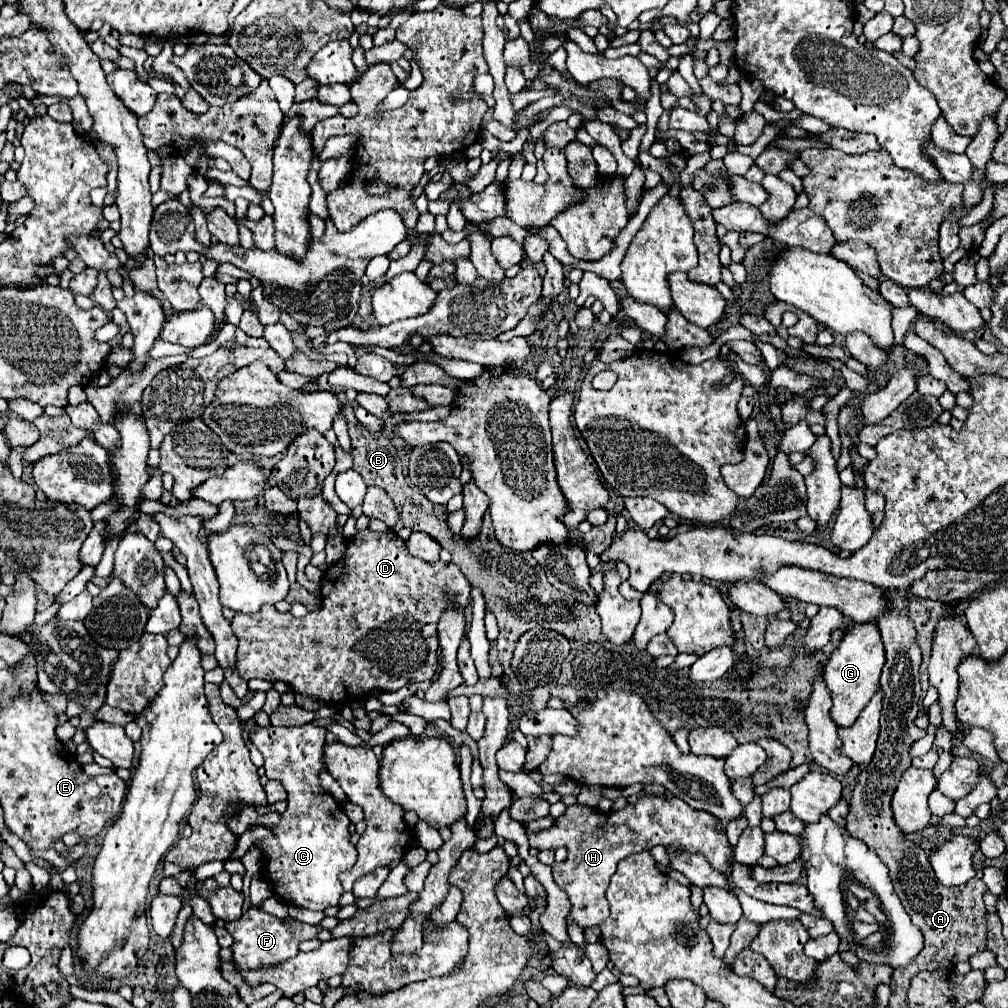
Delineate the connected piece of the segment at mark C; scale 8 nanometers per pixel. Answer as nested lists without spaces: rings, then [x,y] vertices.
[[[307,723],[301,727],[255,727],[249,733],[251,743],[265,757],[267,779],[275,779],[287,791],[287,809],[281,821],[269,827],[273,837],[255,841],[263,851],[263,877],[271,891],[297,907],[323,911],[337,905],[343,895],[339,873],[347,871],[357,861],[357,849],[349,843],[349,819],[341,805],[319,785],[323,767],[325,729]]]

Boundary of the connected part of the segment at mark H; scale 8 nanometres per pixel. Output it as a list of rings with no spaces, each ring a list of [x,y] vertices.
[[[643,795],[635,805],[627,805],[615,813],[601,813],[593,807],[571,805],[567,813],[557,819],[551,829],[527,831],[527,823],[521,823],[525,835],[529,837],[529,845],[537,849],[559,849],[567,847],[569,857],[563,863],[553,863],[552,875],[555,883],[569,895],[571,913],[567,921],[575,921],[581,929],[599,925],[605,915],[609,915],[609,903],[605,899],[605,891],[609,879],[617,867],[617,863],[629,855],[649,851],[655,845],[679,845],[687,851],[699,851],[707,857],[707,861],[717,869],[725,871],[727,859],[731,855],[731,847],[725,835],[725,829],[719,821],[703,811],[695,811],[685,805],[681,799],[661,799]]]

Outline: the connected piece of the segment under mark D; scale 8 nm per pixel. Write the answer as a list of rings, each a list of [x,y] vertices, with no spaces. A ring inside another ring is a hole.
[[[359,531],[353,539],[347,541],[347,549],[343,559],[339,559],[335,565],[331,565],[321,581],[321,609],[307,613],[301,619],[295,619],[291,613],[277,613],[273,605],[263,605],[257,613],[253,615],[245,615],[245,613],[235,613],[231,627],[233,633],[239,639],[239,649],[237,649],[237,671],[239,675],[249,681],[249,679],[267,679],[267,681],[283,681],[287,683],[295,693],[305,693],[305,695],[315,695],[317,699],[321,699],[323,703],[331,705],[331,707],[341,707],[341,705],[351,705],[357,697],[369,697],[373,695],[375,689],[381,691],[397,691],[407,683],[415,683],[415,681],[431,681],[437,673],[437,619],[441,617],[441,611],[449,605],[449,603],[461,603],[461,607],[465,607],[471,601],[471,585],[465,579],[465,575],[459,571],[459,567],[455,563],[443,563],[443,561],[435,561],[435,563],[427,563],[423,559],[417,559],[409,553],[405,553],[405,543],[393,533],[393,531],[385,531],[385,533],[375,533],[375,531]],[[313,639],[319,641],[319,645],[313,645]]]

